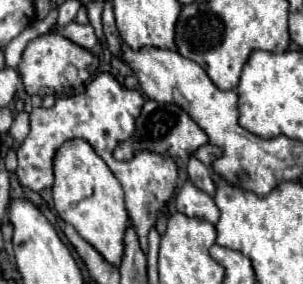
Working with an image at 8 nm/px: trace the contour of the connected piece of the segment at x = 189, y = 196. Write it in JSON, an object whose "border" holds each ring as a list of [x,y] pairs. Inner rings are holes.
{"border":[[[187,181],[181,187],[181,191],[177,193],[177,211],[187,217],[197,217],[197,219],[209,221],[213,225],[219,221],[219,209],[217,209],[213,197],[199,191],[191,181]]]}

